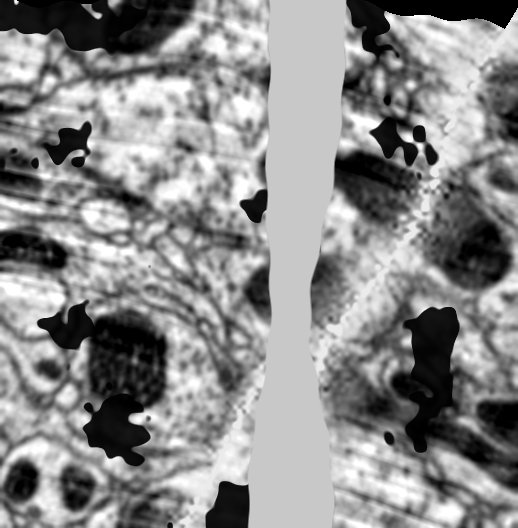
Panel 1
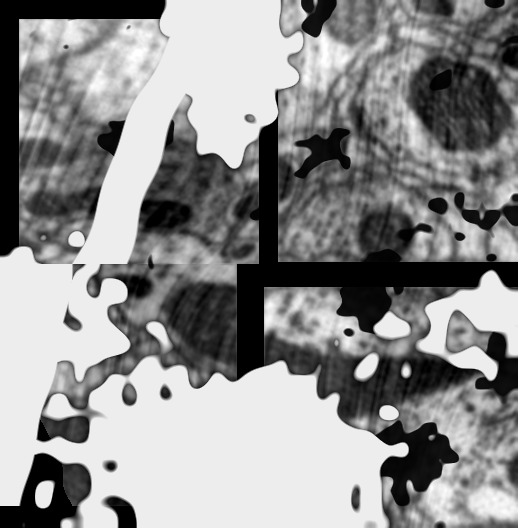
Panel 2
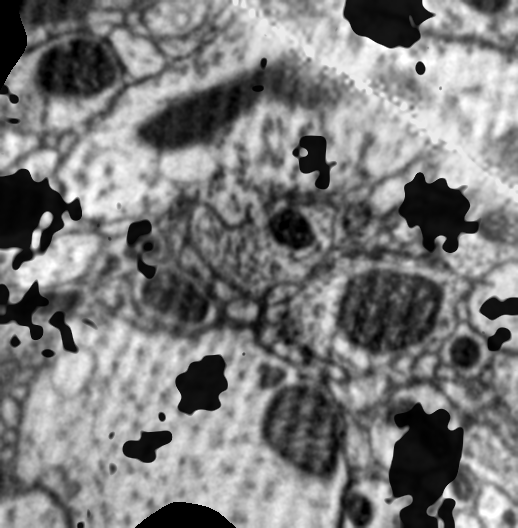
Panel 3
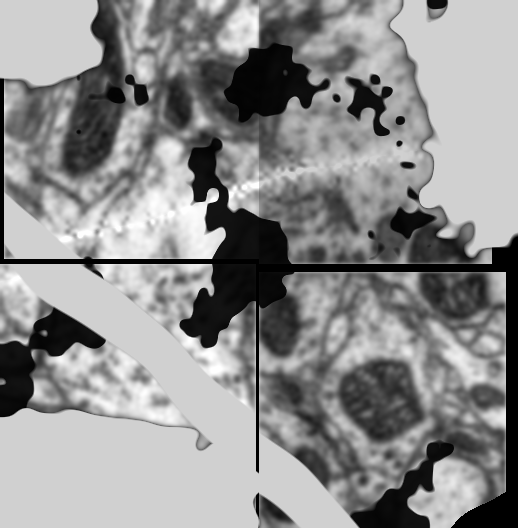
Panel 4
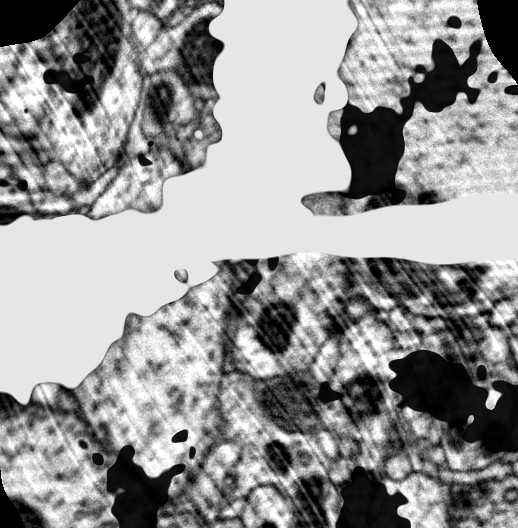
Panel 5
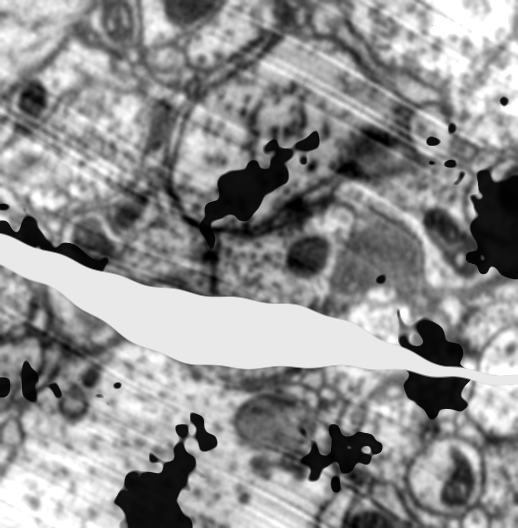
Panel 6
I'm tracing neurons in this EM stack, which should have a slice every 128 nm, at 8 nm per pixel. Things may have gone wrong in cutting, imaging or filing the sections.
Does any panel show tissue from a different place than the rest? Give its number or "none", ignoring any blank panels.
none

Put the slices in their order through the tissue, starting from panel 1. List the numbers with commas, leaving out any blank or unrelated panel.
1, 2, 3, 4, 5, 6

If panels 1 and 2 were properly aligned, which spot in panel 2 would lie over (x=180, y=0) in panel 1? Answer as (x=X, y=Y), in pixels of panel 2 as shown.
(x=513, y=467)

